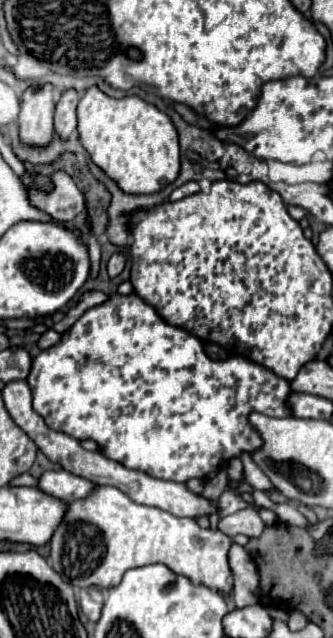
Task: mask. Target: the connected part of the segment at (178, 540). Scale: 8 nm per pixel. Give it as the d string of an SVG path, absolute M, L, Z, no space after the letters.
M95 484L91 494L79 502L71 502L61 524L51 536L51 566L75 588L99 586L109 588L121 582L125 570L161 562L175 574L201 582L225 596L231 594L231 570L227 552L231 538L219 530L199 528L189 518L177 518L161 508L133 502L115 486Z

